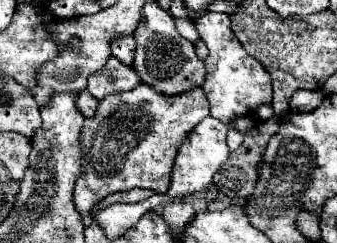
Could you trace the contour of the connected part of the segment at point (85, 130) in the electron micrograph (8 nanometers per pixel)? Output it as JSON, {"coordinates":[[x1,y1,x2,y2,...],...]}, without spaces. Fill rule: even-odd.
{"coordinates":[[141,84,129,92,111,94,111,106,101,100,93,118,81,128,81,174,75,182,73,202,85,226,93,222,91,210,101,198,131,188,151,188,165,192,169,188,171,168,177,150,193,128,209,116,209,102,203,88,193,88,185,94,165,96,151,86]]}

